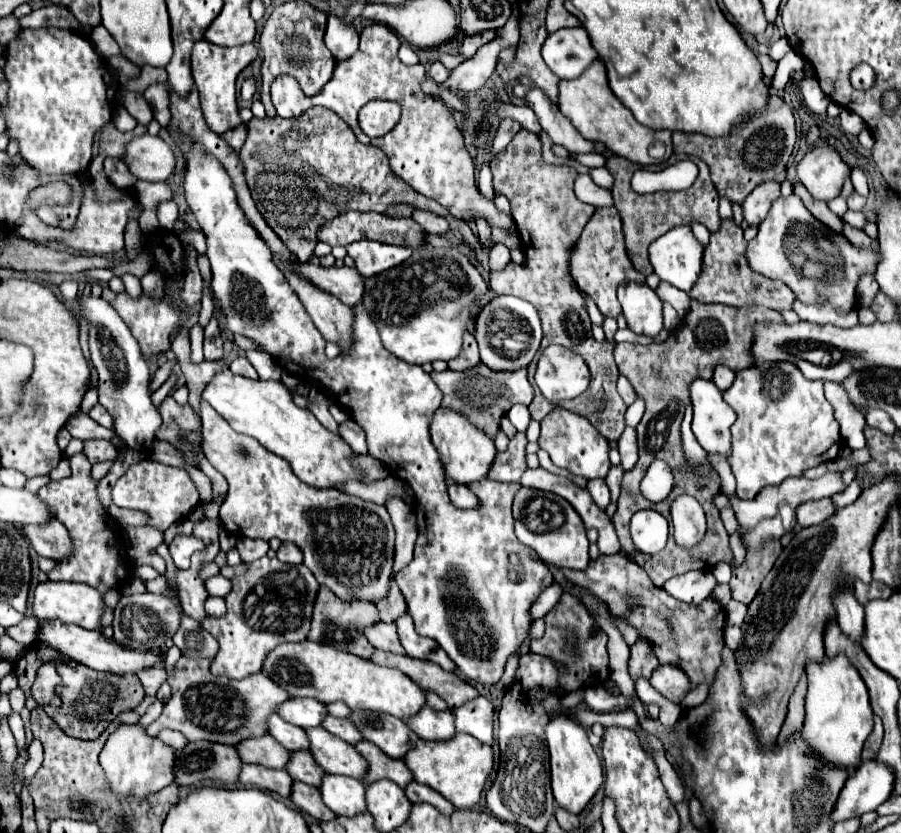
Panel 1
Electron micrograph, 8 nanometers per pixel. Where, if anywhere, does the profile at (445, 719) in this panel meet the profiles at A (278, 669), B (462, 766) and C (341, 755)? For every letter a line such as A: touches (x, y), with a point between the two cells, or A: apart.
A: touches (416, 713)
B: touches (437, 740)
C: apart

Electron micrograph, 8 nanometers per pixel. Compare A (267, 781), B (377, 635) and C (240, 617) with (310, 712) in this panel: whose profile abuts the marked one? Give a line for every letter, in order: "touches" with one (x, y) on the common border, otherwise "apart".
A: apart
B: apart
C: apart

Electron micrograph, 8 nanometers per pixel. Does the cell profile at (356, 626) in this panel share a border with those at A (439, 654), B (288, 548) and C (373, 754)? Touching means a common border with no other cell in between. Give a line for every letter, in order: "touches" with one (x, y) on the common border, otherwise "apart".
A: apart
B: apart
C: apart

